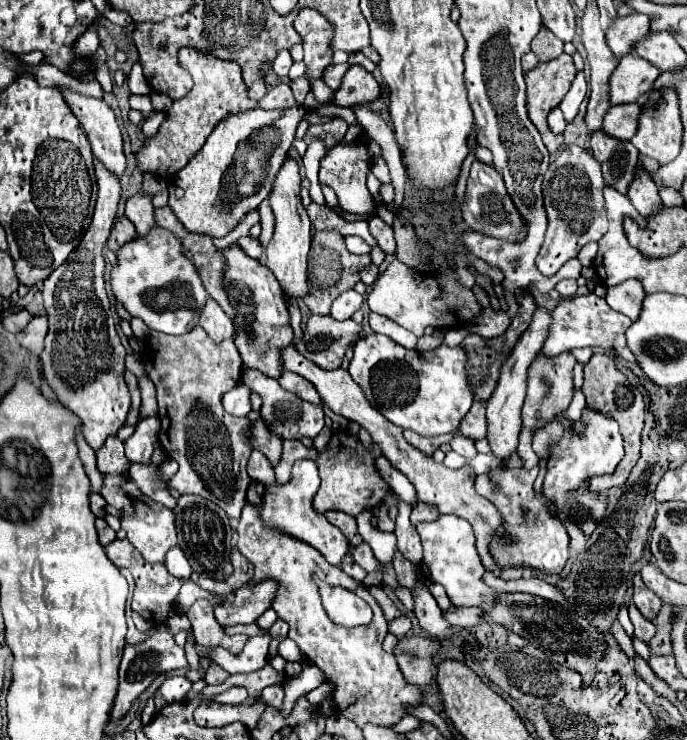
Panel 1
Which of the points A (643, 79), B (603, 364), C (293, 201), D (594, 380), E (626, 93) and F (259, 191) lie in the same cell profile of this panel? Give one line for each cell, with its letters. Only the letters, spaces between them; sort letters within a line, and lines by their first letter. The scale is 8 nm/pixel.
A E
B D
C
F

